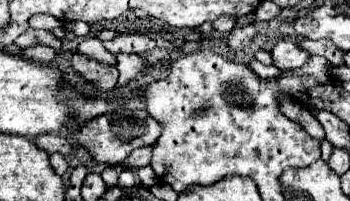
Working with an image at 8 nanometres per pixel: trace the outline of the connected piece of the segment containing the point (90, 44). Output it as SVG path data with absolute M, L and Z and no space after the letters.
M95 37L83 39L83 41L77 45L77 53L83 55L83 57L87 57L87 59L93 59L93 61L97 61L97 63L103 63L103 65L105 65L105 63L111 65L111 67L117 65L117 59L115 59L111 53L107 53L105 47L103 47L103 43L101 43L99 39L95 39Z

